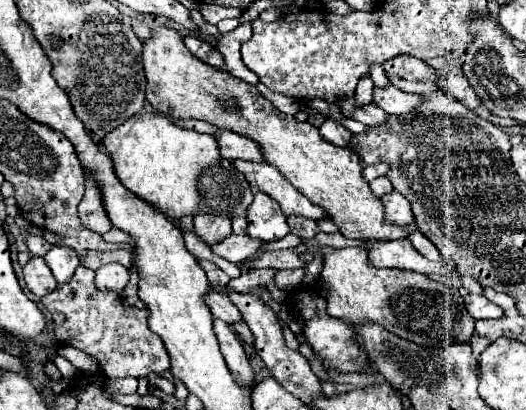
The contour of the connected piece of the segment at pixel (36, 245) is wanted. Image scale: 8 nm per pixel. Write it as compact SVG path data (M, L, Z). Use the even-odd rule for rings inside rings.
M33 233L25 235L25 245L27 245L29 253L37 255L37 257L43 257L49 251L49 247L51 247L41 235L33 235Z

